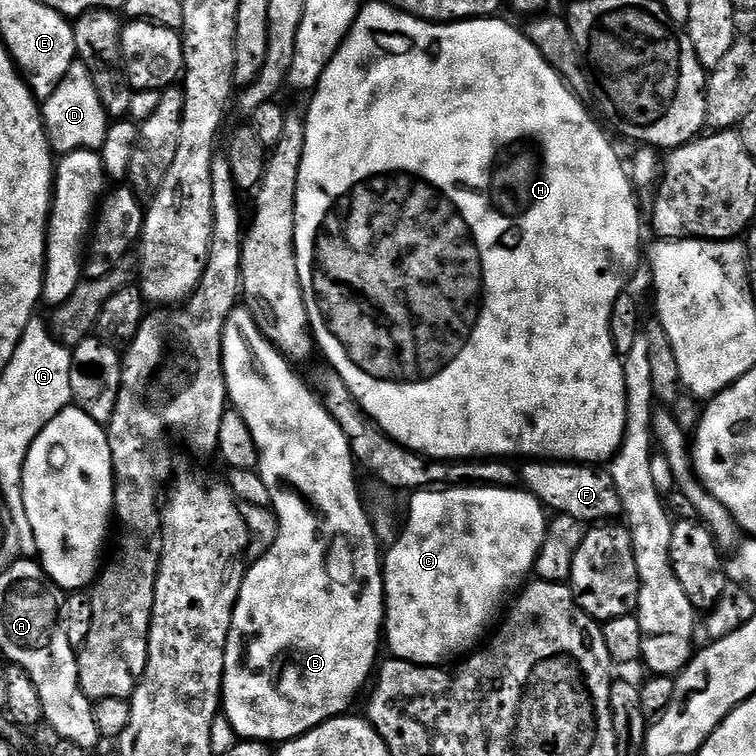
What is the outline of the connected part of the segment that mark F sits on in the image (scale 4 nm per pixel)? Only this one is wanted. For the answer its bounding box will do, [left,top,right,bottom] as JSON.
[520,458,621,526]

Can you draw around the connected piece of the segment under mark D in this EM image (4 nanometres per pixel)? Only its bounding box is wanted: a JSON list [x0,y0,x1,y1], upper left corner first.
[42,62,110,153]

